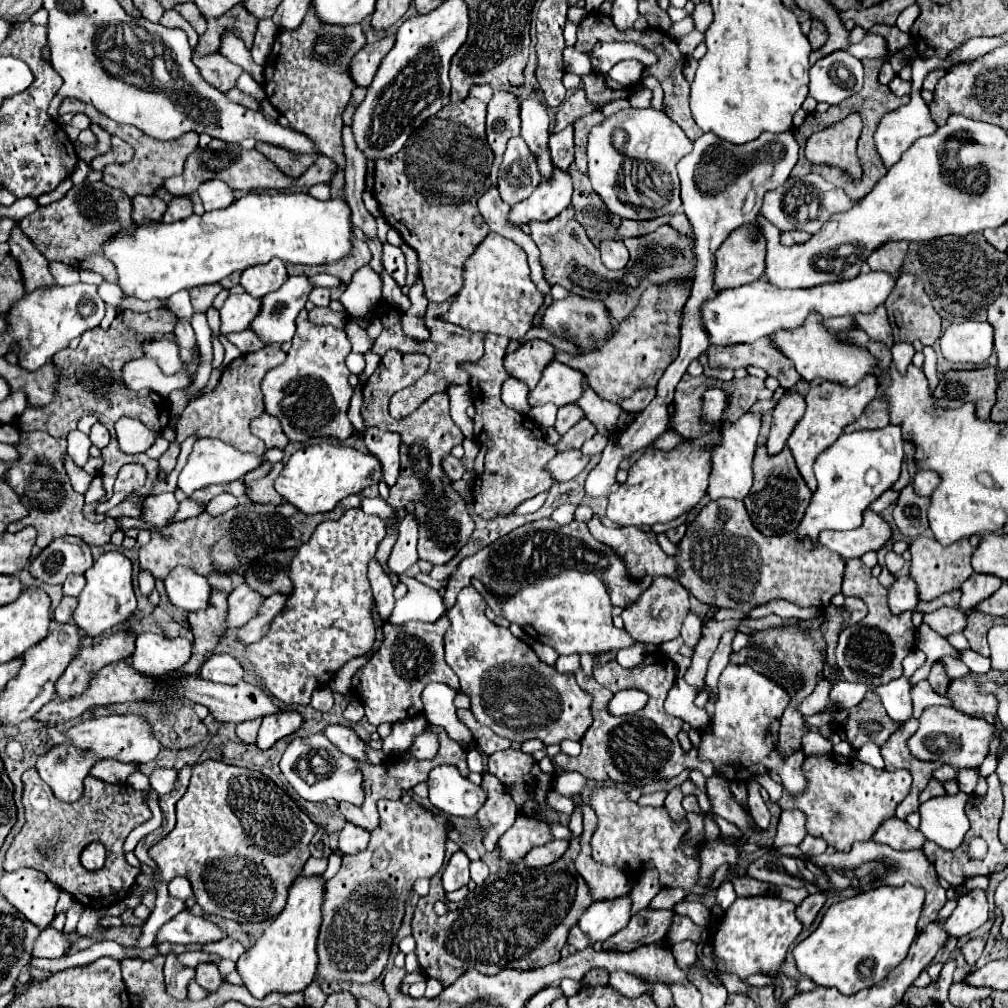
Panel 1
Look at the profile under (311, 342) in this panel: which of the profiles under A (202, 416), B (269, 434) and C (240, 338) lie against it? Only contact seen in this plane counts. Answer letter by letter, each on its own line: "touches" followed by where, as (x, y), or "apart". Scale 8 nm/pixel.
A: touches (263, 379)
B: touches (279, 422)
C: apart

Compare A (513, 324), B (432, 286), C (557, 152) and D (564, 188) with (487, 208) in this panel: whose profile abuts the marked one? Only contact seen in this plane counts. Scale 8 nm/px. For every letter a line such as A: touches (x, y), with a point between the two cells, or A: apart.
A: touches (526, 257)
B: touches (480, 212)
C: apart
D: touches (510, 219)

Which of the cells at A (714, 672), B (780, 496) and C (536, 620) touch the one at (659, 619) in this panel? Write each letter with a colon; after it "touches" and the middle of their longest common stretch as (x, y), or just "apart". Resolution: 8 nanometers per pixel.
A: apart
B: apart
C: touches (630, 635)

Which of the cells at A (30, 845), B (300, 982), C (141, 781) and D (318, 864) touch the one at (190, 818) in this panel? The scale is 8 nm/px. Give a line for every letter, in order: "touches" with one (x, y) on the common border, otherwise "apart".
A: touches (131, 887)
B: touches (287, 897)
C: apart
D: touches (304, 865)

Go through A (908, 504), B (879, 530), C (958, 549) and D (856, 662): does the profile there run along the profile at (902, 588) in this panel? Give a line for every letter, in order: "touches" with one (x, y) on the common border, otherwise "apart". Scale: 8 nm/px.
A: apart
B: apart
C: touches (916, 585)
D: touches (890, 606)

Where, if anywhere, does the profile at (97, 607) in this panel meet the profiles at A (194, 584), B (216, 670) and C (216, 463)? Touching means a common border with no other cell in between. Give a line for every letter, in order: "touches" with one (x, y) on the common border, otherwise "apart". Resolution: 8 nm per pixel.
A: apart
B: apart
C: apart

